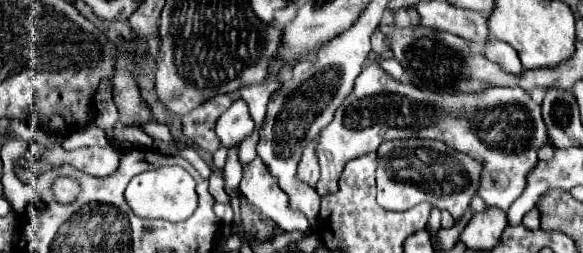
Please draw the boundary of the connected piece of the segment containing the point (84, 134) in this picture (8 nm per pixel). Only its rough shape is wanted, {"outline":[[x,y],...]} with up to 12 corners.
{"outline":[[89,125],[75,135],[67,135],[65,151],[79,147],[111,145],[103,129]]}

